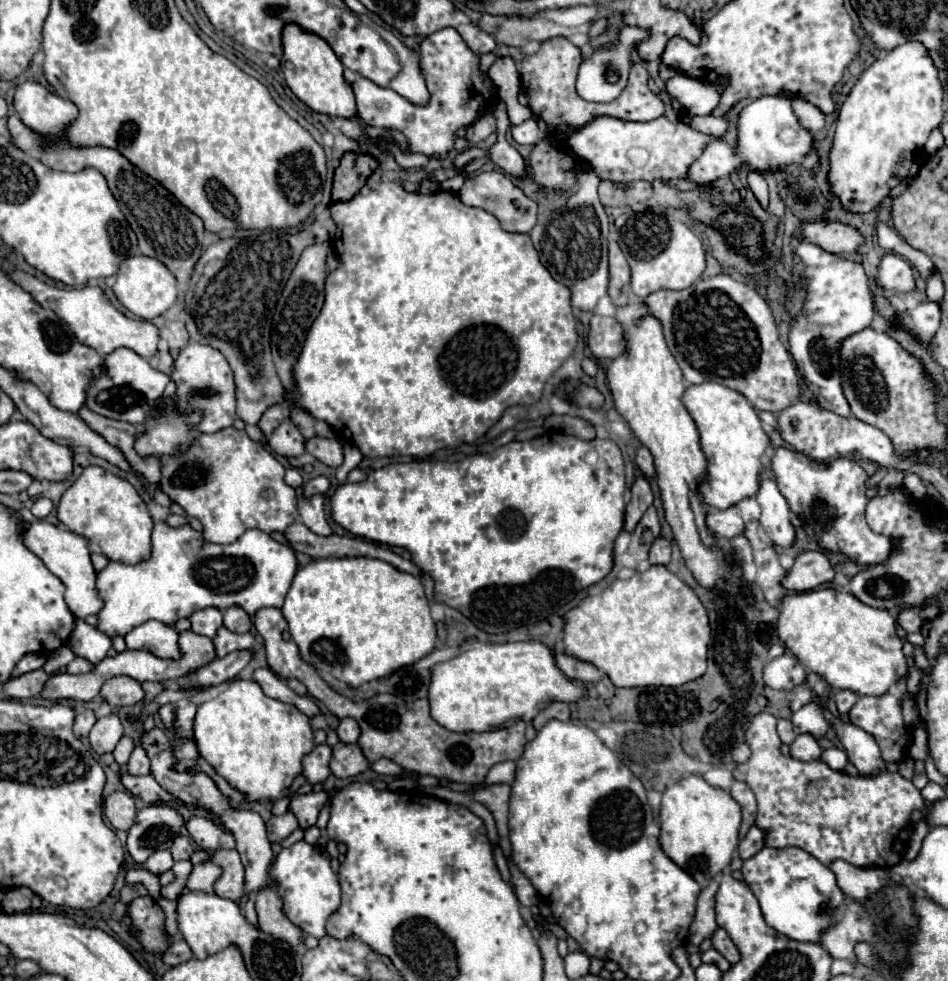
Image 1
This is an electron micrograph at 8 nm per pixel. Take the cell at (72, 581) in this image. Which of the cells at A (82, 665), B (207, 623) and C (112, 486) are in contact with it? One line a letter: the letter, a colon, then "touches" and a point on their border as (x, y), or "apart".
A: apart
B: apart
C: touches (77, 533)

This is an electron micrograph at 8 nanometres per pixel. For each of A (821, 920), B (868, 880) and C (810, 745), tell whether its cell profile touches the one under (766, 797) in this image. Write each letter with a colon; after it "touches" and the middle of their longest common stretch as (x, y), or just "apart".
A: touches (801, 849)
B: touches (856, 865)
C: touches (803, 761)

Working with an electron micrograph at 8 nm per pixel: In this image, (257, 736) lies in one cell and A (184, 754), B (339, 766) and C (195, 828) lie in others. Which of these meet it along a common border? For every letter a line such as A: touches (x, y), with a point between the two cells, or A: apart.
A: touches (196, 746)
B: apart
C: apart

